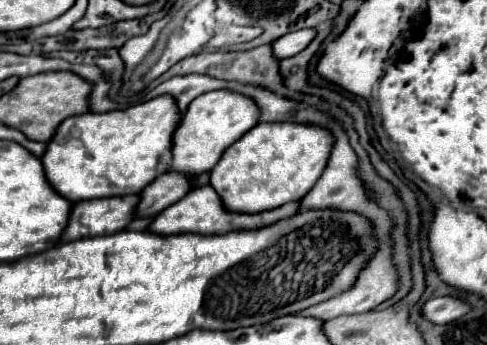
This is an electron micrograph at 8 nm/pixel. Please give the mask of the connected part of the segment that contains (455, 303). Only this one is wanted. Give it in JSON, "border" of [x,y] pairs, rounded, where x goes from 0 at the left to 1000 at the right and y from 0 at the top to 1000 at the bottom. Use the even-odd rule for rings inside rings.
{"border":[[[897,861],[869,878],[864,913],[893,942],[910,942],[943,925],[943,913],[955,913],[963,896],[967,890],[938,861]]]}

